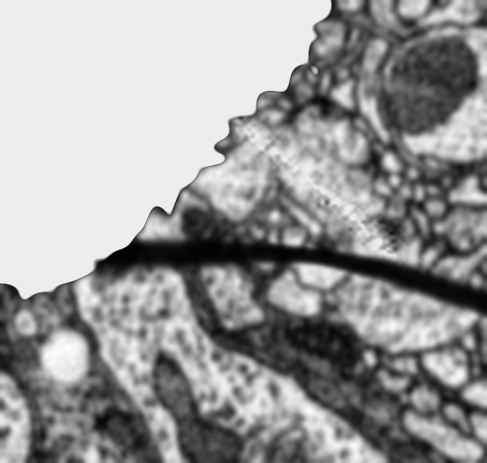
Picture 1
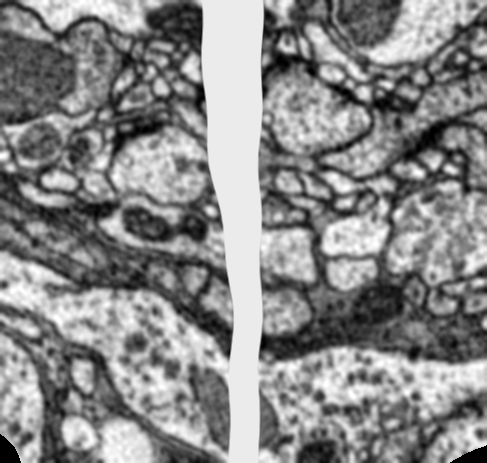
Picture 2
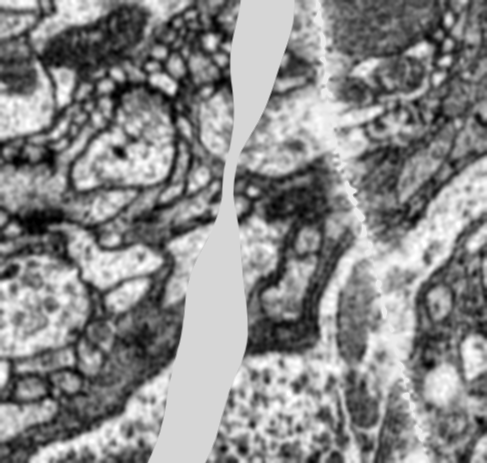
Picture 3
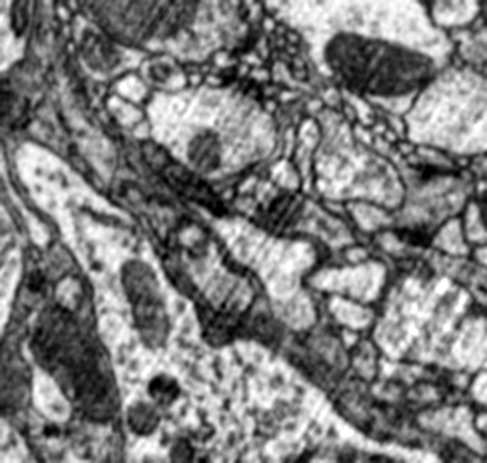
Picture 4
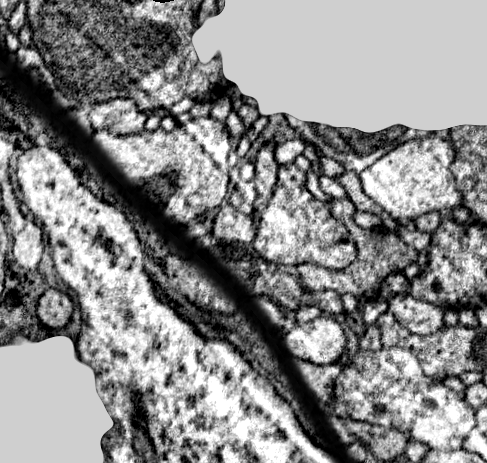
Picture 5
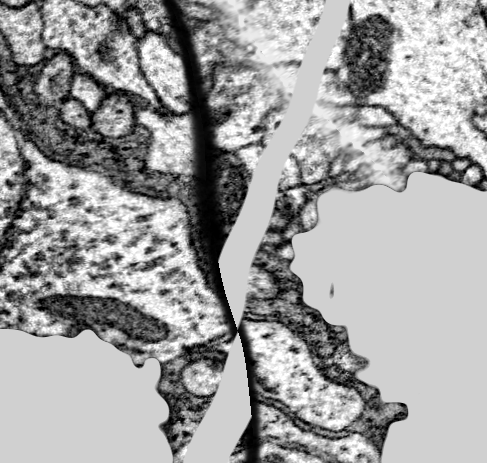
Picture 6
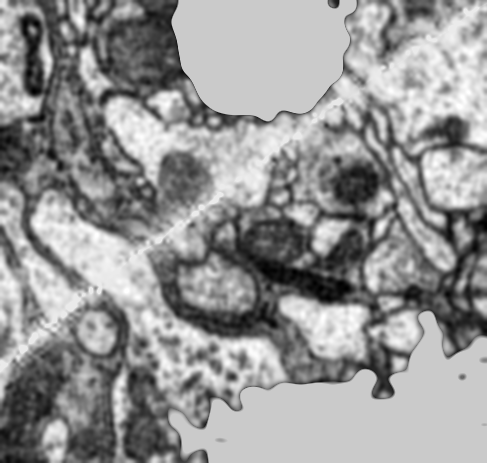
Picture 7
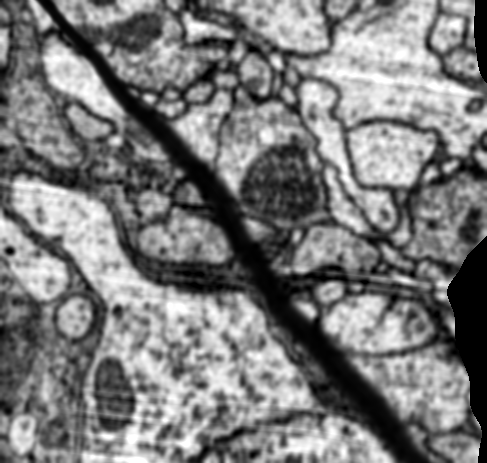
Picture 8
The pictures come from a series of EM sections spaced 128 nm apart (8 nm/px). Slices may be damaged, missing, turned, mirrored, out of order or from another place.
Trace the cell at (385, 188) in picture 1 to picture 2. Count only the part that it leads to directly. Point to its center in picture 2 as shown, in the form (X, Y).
(364, 93)

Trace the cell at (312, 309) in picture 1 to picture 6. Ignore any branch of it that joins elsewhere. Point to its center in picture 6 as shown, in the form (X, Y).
(80, 31)

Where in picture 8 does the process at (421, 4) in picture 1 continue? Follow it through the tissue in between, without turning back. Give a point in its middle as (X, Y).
(448, 33)

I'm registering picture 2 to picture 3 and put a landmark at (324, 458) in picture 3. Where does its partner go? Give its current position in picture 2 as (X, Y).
(314, 457)

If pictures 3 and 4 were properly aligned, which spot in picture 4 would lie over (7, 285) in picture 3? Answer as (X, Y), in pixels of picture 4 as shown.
(442, 301)

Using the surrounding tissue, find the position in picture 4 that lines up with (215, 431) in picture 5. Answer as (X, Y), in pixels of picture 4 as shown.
(248, 406)

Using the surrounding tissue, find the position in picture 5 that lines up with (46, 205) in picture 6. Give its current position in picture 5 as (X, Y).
(252, 440)

